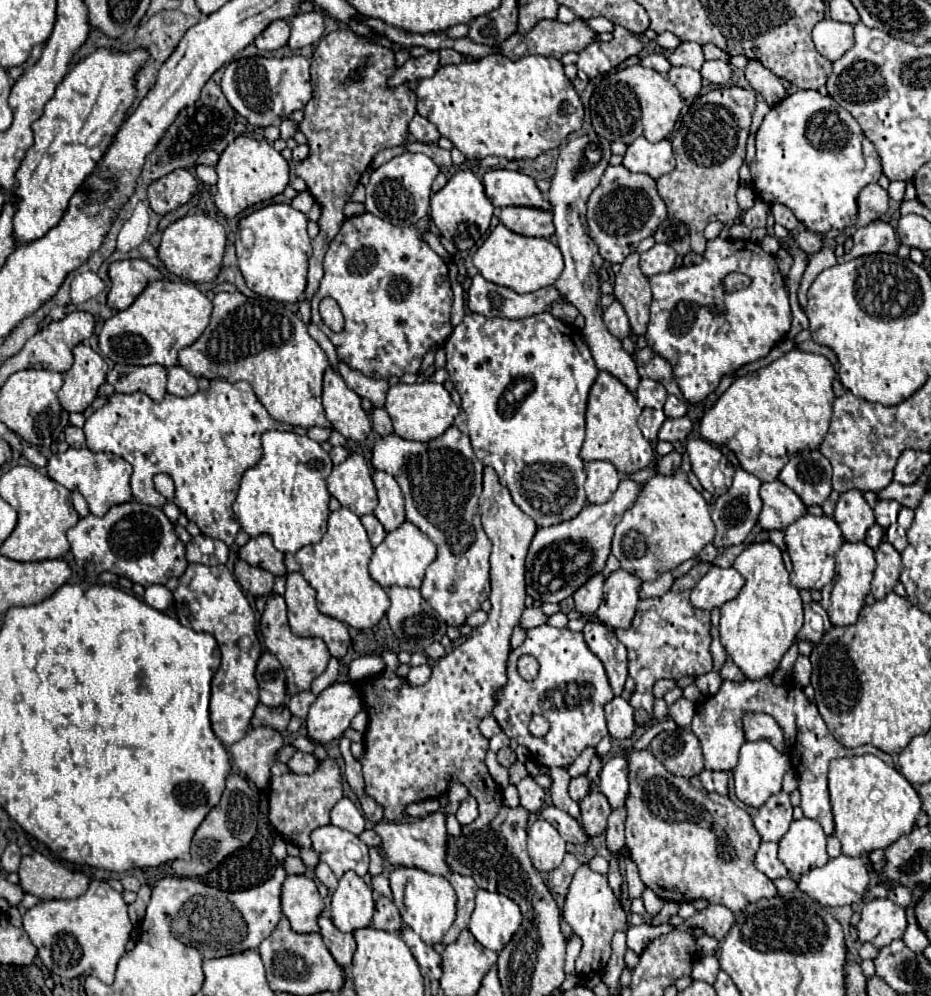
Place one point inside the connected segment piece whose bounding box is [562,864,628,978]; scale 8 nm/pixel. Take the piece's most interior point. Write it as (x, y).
(593, 912)

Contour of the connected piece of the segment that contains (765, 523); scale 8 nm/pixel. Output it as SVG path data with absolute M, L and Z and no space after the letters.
M780 480L764 482L760 488L760 496L764 508L760 512L758 524L764 530L784 530L794 520L806 514L806 506L798 498L798 494L784 486Z

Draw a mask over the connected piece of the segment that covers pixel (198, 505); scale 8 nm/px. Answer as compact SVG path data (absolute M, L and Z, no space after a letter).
M212 380L208 390L204 392L200 390L188 398L166 394L162 402L154 402L142 392L130 396L114 394L112 398L108 398L104 406L100 406L90 418L86 418L84 424L86 444L92 452L118 452L124 460L132 464L134 472L130 478L130 486L136 502L150 504L156 508L162 508L166 504L166 498L154 488L152 482L152 478L158 472L164 472L174 480L176 486L174 502L188 516L188 520L196 522L202 532L208 532L212 538L218 538L228 546L234 544L234 538L240 530L240 524L232 512L232 504L238 492L238 482L242 478L242 472L260 460L262 456L260 436L266 430L292 430L292 426L270 418L270 414L260 404L248 382L230 384L226 380Z

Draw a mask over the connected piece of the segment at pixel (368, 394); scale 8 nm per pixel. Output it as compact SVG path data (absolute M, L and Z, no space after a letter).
M344 362L338 364L338 374L344 378L348 388L352 388L360 398L368 398L374 408L382 408L388 392L388 382L382 378L370 378L364 376L362 372L346 366Z

